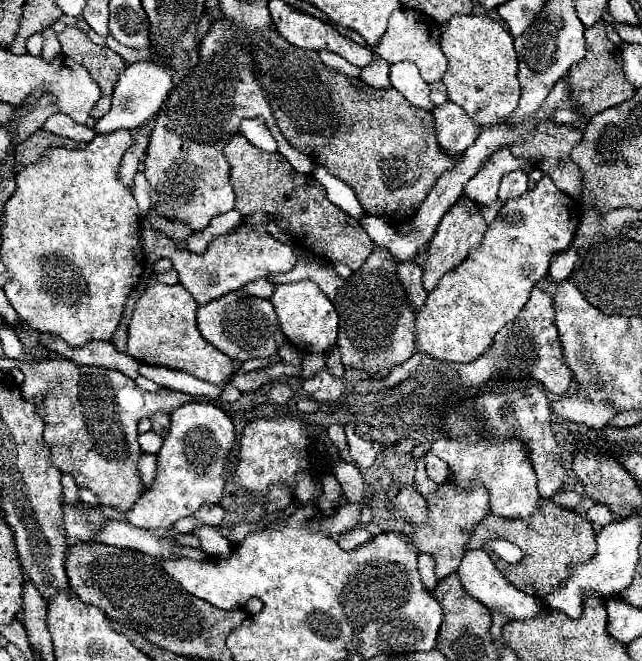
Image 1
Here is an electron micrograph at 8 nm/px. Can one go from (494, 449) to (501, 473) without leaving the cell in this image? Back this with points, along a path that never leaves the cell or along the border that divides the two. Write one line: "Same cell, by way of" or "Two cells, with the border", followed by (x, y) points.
Same cell, by way of (491, 467)

